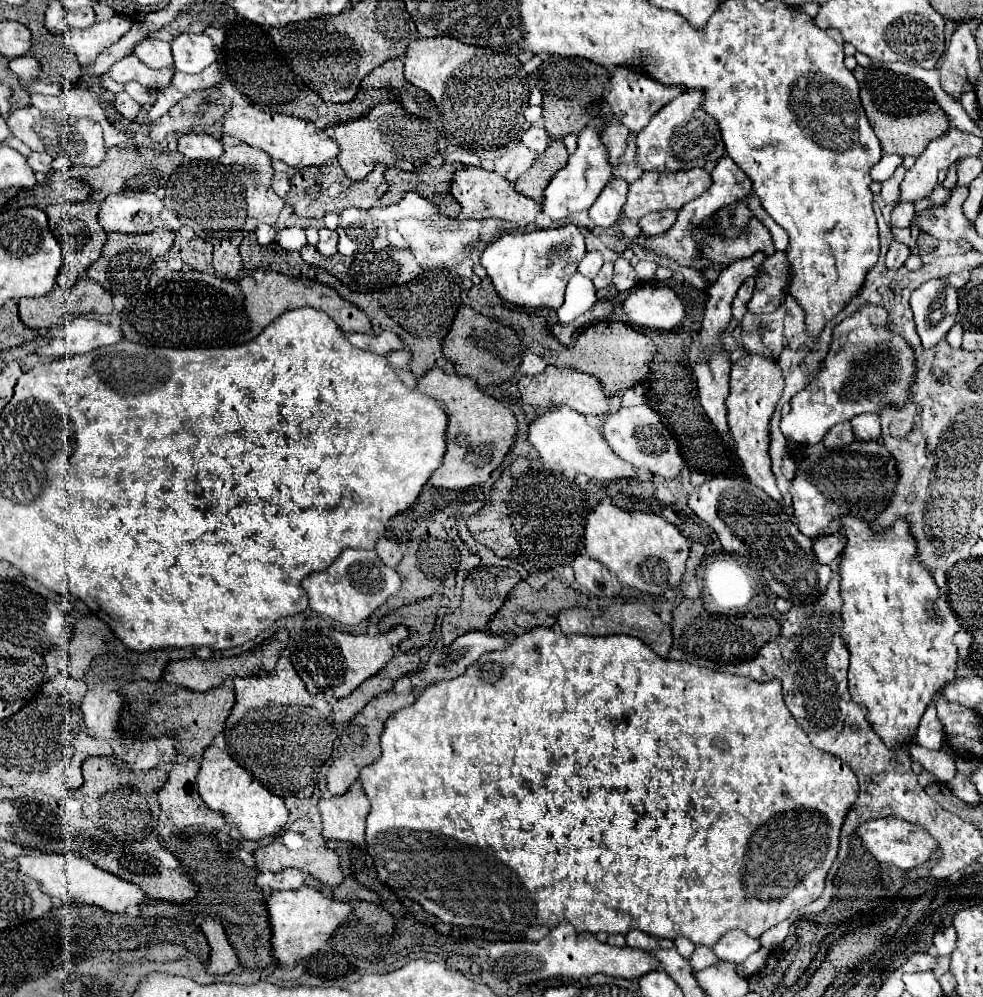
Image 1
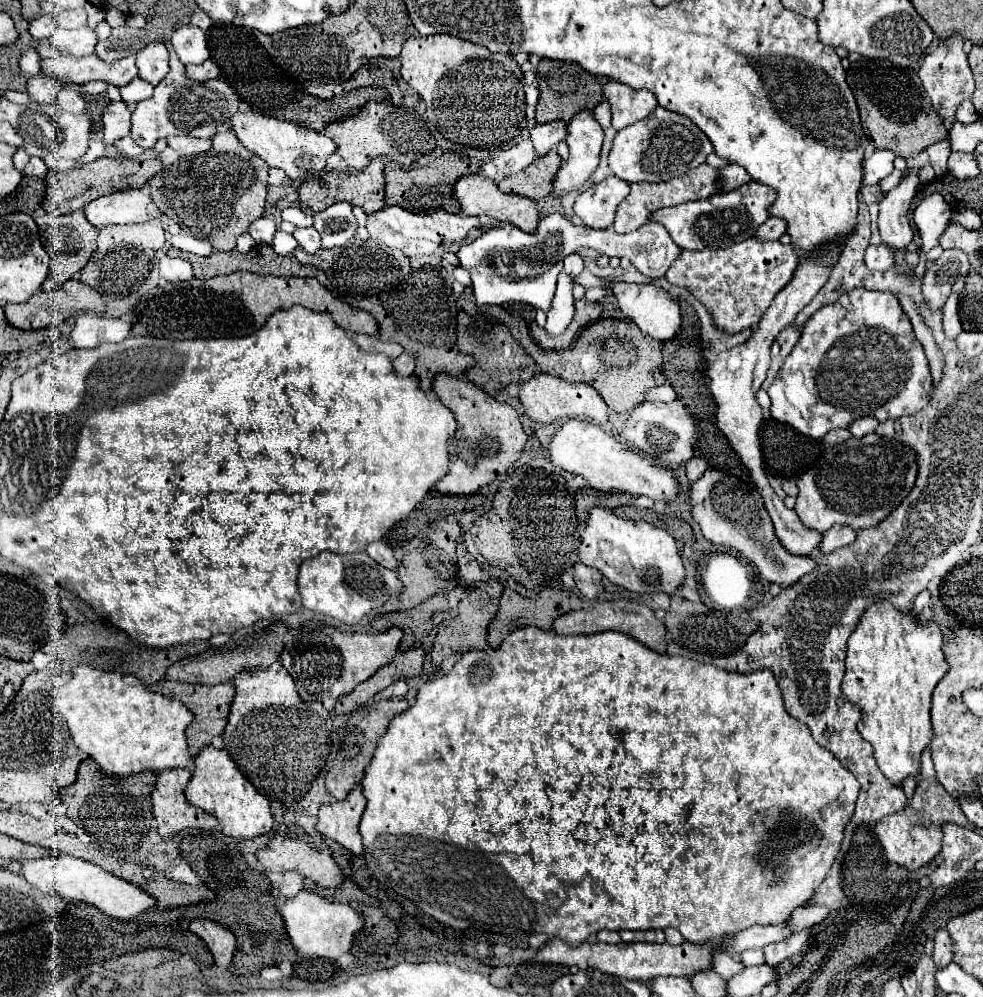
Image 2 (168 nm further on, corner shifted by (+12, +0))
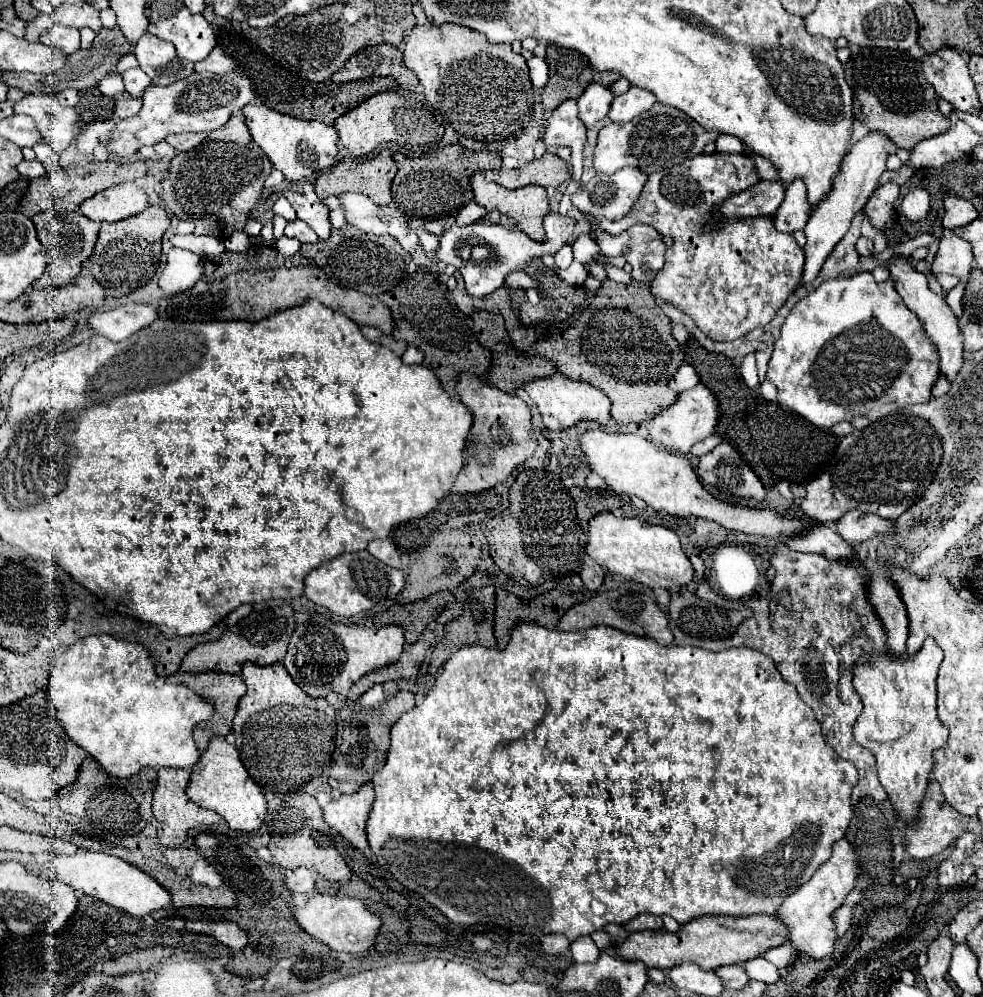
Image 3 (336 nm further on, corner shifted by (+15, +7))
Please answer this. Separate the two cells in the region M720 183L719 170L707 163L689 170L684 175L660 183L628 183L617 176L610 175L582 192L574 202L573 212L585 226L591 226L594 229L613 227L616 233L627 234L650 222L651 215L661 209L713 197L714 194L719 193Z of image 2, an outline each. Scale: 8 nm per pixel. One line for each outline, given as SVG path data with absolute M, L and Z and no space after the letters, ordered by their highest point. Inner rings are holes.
M710 164L698 166L698 168L689 170L686 174L671 178L665 182L650 183L636 182L631 183L631 189L628 197L621 202L619 209L616 211L613 229L618 234L627 234L644 226L651 221L651 215L659 212L659 210L677 206L682 203L699 201L713 197L719 193L719 185L721 176L719 170L712 168Z
M610 175L582 192L574 202L574 214L594 229L613 227L616 211L631 189L631 183Z

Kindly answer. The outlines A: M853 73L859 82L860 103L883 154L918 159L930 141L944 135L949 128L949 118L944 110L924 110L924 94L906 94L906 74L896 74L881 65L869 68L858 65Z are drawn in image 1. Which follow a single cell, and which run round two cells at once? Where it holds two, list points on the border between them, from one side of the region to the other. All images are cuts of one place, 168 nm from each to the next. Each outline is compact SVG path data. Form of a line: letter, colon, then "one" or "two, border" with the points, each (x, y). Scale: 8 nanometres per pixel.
A: one

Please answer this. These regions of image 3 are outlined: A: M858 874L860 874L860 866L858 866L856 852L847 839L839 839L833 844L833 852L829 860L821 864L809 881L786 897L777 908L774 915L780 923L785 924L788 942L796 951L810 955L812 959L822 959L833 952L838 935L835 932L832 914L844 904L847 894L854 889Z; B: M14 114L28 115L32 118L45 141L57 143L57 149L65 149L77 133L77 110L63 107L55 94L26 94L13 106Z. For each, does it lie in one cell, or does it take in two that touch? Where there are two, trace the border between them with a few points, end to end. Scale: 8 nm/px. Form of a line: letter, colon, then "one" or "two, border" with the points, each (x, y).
A: one
B: one

